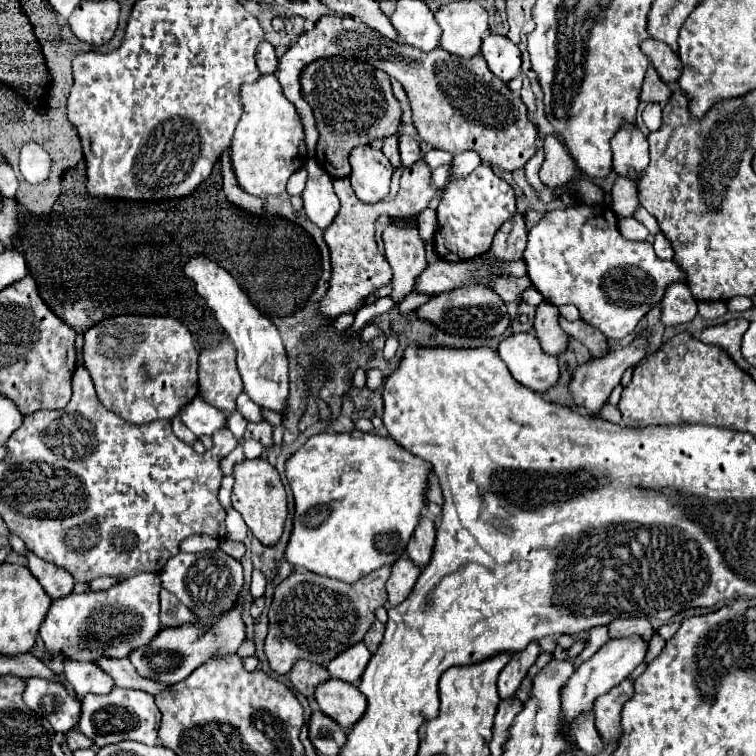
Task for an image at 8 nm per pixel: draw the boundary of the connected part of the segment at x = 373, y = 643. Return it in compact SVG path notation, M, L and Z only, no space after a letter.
M376 620L376 624L368 630L368 636L364 638L364 644L368 646L368 650L370 650L372 654L374 654L374 652L376 652L376 648L380 646L382 636L384 636L384 624L382 624L380 620Z

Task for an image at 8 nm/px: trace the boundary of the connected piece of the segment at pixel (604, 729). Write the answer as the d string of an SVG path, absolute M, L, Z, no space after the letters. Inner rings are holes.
M624 680L618 684L618 692L606 692L596 698L594 706L594 726L604 742L618 742L622 736L620 712L628 698L634 694L634 680Z

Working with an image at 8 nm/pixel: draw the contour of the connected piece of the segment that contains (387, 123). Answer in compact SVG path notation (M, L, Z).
M344 56L314 60L302 70L300 86L304 100L314 110L316 128L320 132L316 162L332 178L344 178L350 174L348 154L352 148L388 138L398 132L402 108L392 92L390 76L378 68L372 68L364 60Z

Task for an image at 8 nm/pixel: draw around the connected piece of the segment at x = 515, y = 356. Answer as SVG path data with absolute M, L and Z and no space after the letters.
M510 334L498 346L498 356L508 366L514 380L534 392L546 392L558 380L556 356L540 350L540 342L532 334Z

